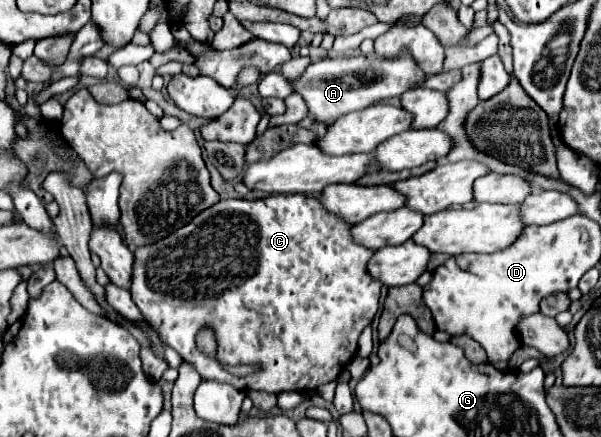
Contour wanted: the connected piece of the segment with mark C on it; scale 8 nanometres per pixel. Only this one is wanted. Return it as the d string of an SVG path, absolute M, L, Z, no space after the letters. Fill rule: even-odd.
M275 194L275 196L261 198L261 200L237 200L237 198L219 200L215 206L203 210L189 224L171 232L167 238L159 240L157 244L143 246L143 248L135 250L135 266L133 266L133 280L131 280L129 292L133 296L133 302L141 310L143 318L157 332L161 342L165 346L173 348L183 360L189 360L189 364L193 364L193 368L197 368L197 372L201 374L203 380L227 382L227 384L233 384L237 390L265 390L269 394L295 390L295 392L307 394L307 392L313 392L327 382L337 380L341 370L347 366L347 362L357 352L357 338L371 324L371 320L373 320L373 316L377 314L377 308L379 308L381 284L365 272L365 264L373 256L373 250L355 244L351 240L349 228L351 228L351 224L331 216L319 204L319 200L315 196L307 196L307 194ZM203 328L213 330L213 336L215 336L215 342L217 342L213 356L205 354L197 346L197 334ZM241 364L255 364L255 366L259 366L259 370L251 372L247 376L235 376L227 370L229 366L241 366Z

